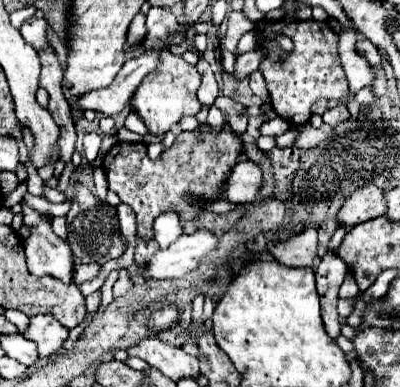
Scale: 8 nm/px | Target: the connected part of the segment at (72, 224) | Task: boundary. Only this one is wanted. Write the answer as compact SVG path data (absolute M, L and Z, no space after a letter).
M75 185L75 195L71 199L71 211L67 213L67 241L73 245L73 257L77 263L97 263L103 265L111 259L123 255L123 241L119 237L117 211L97 199L87 187Z

